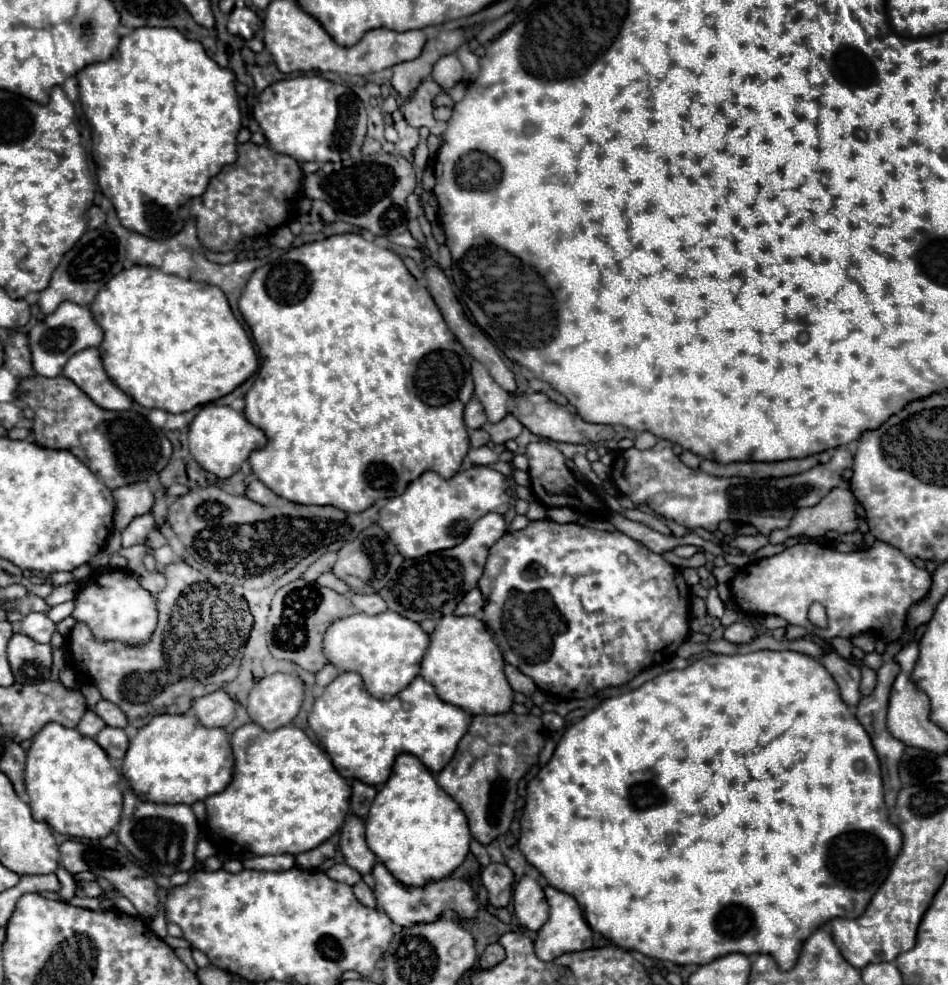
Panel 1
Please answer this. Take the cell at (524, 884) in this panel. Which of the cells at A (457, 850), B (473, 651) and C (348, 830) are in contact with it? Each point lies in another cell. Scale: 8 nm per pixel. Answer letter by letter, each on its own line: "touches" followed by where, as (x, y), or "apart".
A: apart
B: apart
C: apart

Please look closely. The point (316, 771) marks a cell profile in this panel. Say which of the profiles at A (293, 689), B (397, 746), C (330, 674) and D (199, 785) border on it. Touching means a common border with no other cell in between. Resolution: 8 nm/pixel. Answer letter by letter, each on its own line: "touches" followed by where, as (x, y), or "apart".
A: touches (267, 729)
B: touches (331, 761)
C: apart
D: touches (232, 772)

